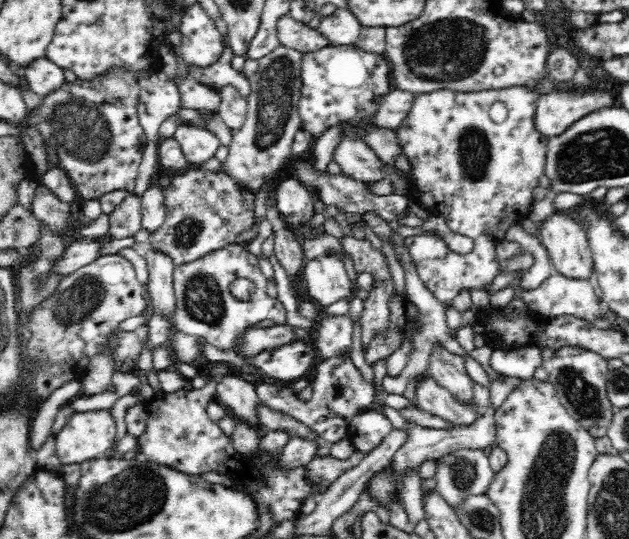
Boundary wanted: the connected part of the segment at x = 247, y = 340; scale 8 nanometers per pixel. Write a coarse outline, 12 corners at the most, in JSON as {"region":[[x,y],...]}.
{"region":[[292,325],[249,328],[241,352],[254,356],[268,348],[297,345]]}

